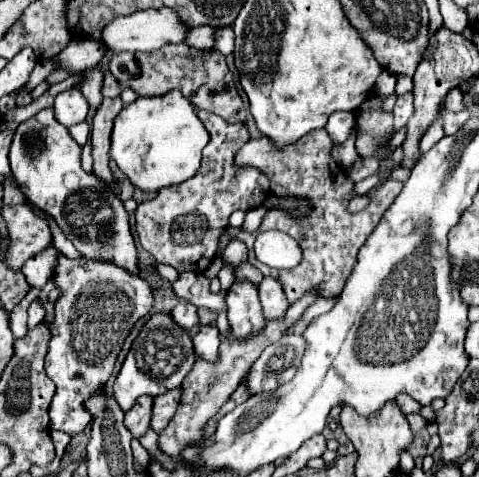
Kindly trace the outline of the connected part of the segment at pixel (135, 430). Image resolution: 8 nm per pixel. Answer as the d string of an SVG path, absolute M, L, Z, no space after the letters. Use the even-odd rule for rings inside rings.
M139 397L135 407L131 407L127 413L125 413L125 427L131 431L131 435L135 439L139 439L141 435L145 435L145 431L149 429L149 421L151 421L151 403L153 403L153 397Z

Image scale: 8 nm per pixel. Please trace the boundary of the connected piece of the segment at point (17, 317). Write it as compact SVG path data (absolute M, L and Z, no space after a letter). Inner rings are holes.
M29 289L29 293L23 297L23 301L9 313L9 317L11 317L11 331L13 331L13 335L17 339L21 339L27 333L27 307L37 297L39 297L39 291L37 289Z

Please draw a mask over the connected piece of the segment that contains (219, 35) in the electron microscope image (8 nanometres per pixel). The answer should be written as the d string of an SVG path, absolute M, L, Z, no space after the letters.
M221 27L217 29L215 33L215 49L217 51L223 51L223 55L228 56L233 53L233 47L235 45L235 35L233 35L233 29L231 27Z

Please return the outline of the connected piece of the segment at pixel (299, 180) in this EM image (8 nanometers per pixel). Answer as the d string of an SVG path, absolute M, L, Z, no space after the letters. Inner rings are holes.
M317 129L317 131L311 131L309 135L305 135L303 139L299 139L297 143L283 147L281 151L279 149L275 151L275 147L271 147L271 143L265 137L251 139L243 149L239 149L239 155L235 155L237 167L255 167L255 169L263 171L263 175L269 177L271 191L275 195L307 197L315 205L313 215L309 215L309 219L289 219L287 215L267 213L263 219L263 225L259 229L259 231L271 231L271 229L283 231L299 243L299 247L303 249L303 259L293 269L277 271L273 267L259 263L255 257L255 251L253 251L255 235L247 235L247 233L235 235L239 241L243 241L247 245L249 263L255 265L263 273L263 277L279 279L289 303L299 301L305 293L311 293L311 291L315 291L323 297L337 297L343 289L345 279L351 273L351 267L357 261L359 247L365 243L365 239L375 229L375 225L379 223L379 219L383 217L387 207L395 201L395 197L403 189L401 181L389 179L383 185L373 187L367 193L371 203L363 211L351 215L347 207L349 207L349 201L353 197L357 197L353 191L355 183L349 179L349 175L345 171L339 169L339 165L333 161L331 151L333 151L333 141L329 139L327 131Z

